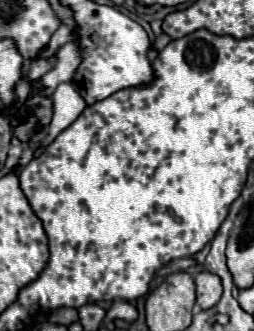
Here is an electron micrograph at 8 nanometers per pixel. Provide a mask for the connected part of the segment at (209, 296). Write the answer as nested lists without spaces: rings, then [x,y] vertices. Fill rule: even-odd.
[[[200,271],[196,277],[196,303],[202,309],[210,309],[220,301],[222,295],[222,283],[220,277],[210,271]]]

